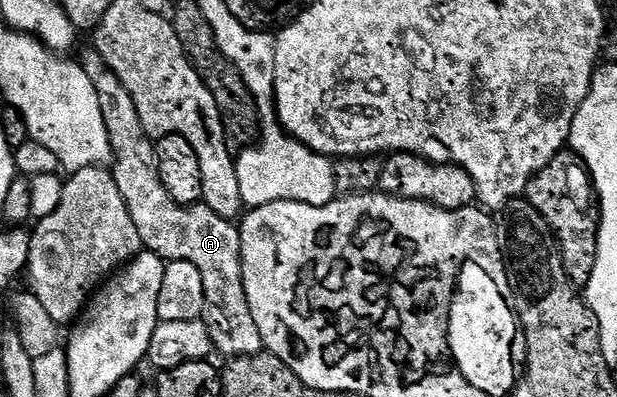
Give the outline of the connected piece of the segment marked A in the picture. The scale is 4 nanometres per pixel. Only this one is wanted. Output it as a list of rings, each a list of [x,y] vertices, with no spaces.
[[[87,48],[83,55],[77,58],[82,66],[85,76],[93,80],[93,89],[101,100],[101,117],[105,119],[105,132],[109,132],[111,157],[113,159],[113,173],[117,180],[117,188],[125,199],[125,208],[129,208],[129,216],[133,216],[133,224],[137,224],[137,236],[141,236],[143,250],[161,256],[163,261],[188,262],[201,272],[201,284],[205,284],[205,321],[208,326],[218,333],[214,335],[213,346],[231,358],[244,358],[250,354],[262,354],[265,347],[261,340],[261,332],[257,332],[257,323],[253,321],[253,312],[249,312],[249,300],[245,296],[243,283],[243,269],[241,268],[241,240],[239,228],[234,221],[217,216],[207,206],[196,204],[194,206],[179,206],[165,192],[165,184],[161,184],[159,175],[159,157],[155,154],[155,142],[147,135],[141,124],[141,116],[137,116],[137,104],[133,104],[133,96],[129,96],[125,84],[117,80],[117,72],[105,64],[101,52],[94,48]]]

